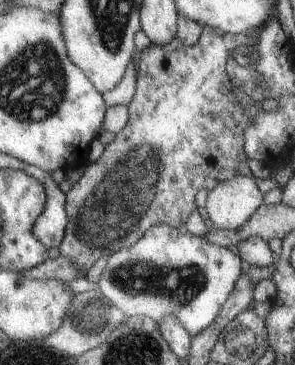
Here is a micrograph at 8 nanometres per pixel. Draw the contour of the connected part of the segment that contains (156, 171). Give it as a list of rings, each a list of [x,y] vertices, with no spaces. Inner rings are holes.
[[[203,26],[195,45],[186,46],[176,36],[168,45],[151,44],[134,54],[137,79],[135,93],[127,106],[128,124],[115,134],[98,160],[87,164],[82,177],[65,194],[69,222],[59,249],[84,274],[102,256],[110,256],[140,241],[154,225],[166,223],[178,228],[181,221],[184,224],[197,210],[194,200],[198,190],[212,190],[222,181],[238,176],[241,160],[248,160],[245,153],[247,127],[261,110],[279,109],[275,103],[266,101],[260,106],[239,105],[232,92],[229,60],[238,46],[247,45],[252,51],[254,31],[232,34]]]

